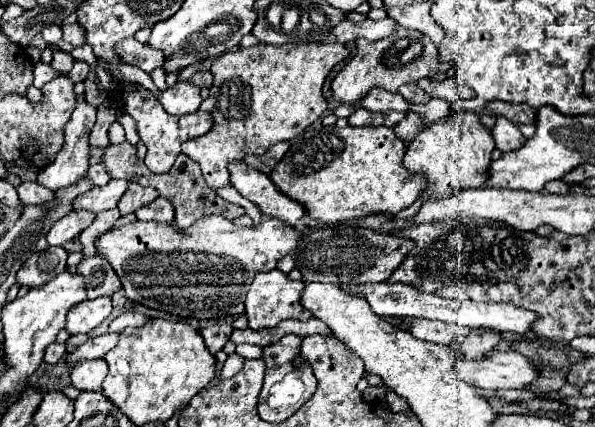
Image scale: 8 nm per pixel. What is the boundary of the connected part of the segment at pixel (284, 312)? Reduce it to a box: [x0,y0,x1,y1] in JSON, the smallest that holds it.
[245,270,311,330]

